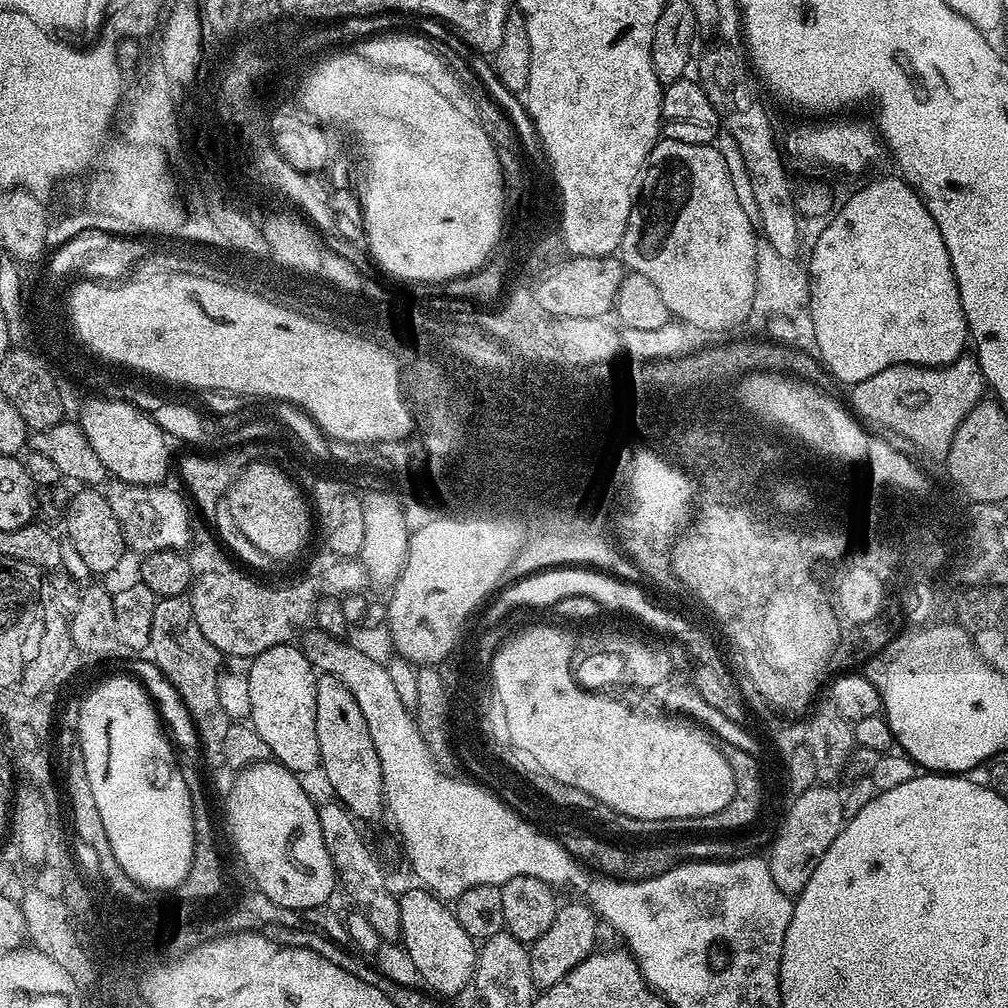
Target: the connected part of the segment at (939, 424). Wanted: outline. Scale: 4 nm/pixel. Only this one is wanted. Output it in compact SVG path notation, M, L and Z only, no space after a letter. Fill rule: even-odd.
M965 354L944 368L895 364L851 385L850 392L850 404L857 417L865 421L873 420L874 423L905 436L914 447L921 448L932 456L944 458L950 450L950 442L954 442L954 434L962 418L966 418L966 414L970 414L973 406L979 404L985 395L986 381L980 369L980 361L975 355Z

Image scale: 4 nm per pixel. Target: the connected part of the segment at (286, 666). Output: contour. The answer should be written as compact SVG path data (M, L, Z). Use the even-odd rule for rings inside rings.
M289 642L286 644L274 645L272 648L260 653L251 658L250 663L246 668L246 675L250 682L250 710L252 711L250 723L255 728L256 733L262 738L262 742L266 742L266 746L270 746L272 751L271 759L276 763L286 766L292 772L297 774L305 774L304 772L317 771L320 768L320 751L318 750L318 730L316 729L316 677L317 669L308 660L307 655L299 647L295 648L295 643Z

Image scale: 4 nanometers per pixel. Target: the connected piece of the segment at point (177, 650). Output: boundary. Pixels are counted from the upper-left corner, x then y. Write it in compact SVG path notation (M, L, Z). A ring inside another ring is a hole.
M161 596L154 606L154 626L150 626L150 642L146 649L147 659L162 670L162 674L178 690L182 702L186 702L186 710L190 710L190 718L197 730L197 738L200 740L203 759L212 768L225 767L224 751L222 745L226 743L226 730L230 723L226 710L222 710L222 701L218 698L218 682L222 671L221 652L206 640L199 630L198 622L192 613L192 603L184 596Z

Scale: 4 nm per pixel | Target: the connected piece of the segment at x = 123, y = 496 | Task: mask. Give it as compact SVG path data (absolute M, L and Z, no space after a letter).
M113 483L106 495L114 518L122 526L124 543L139 554L149 552L178 552L187 549L193 540L194 523L188 517L184 500L164 484L122 484Z

